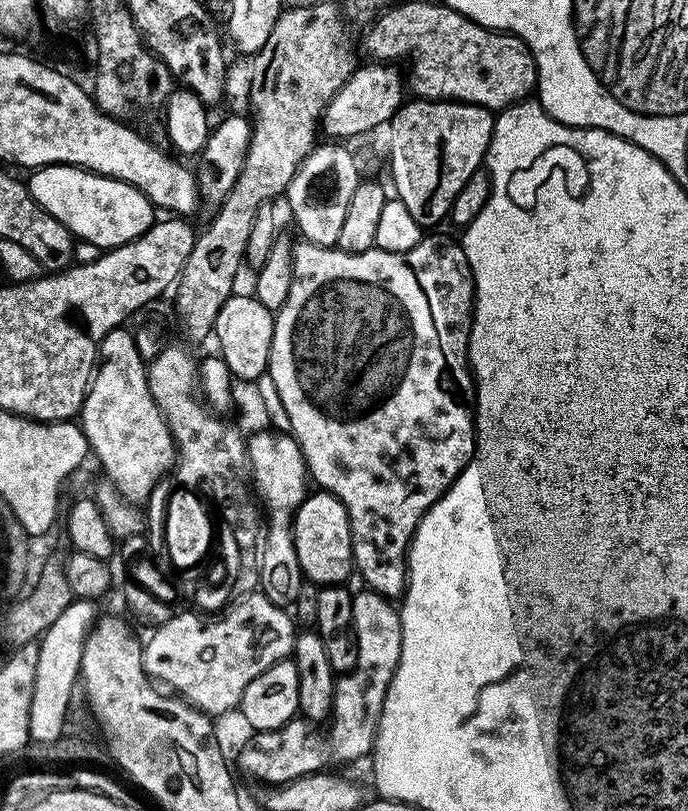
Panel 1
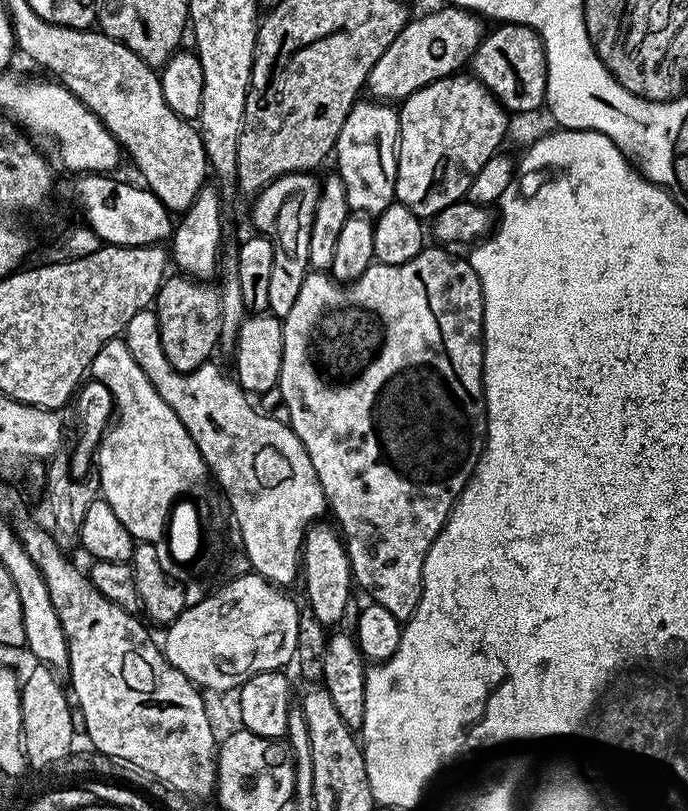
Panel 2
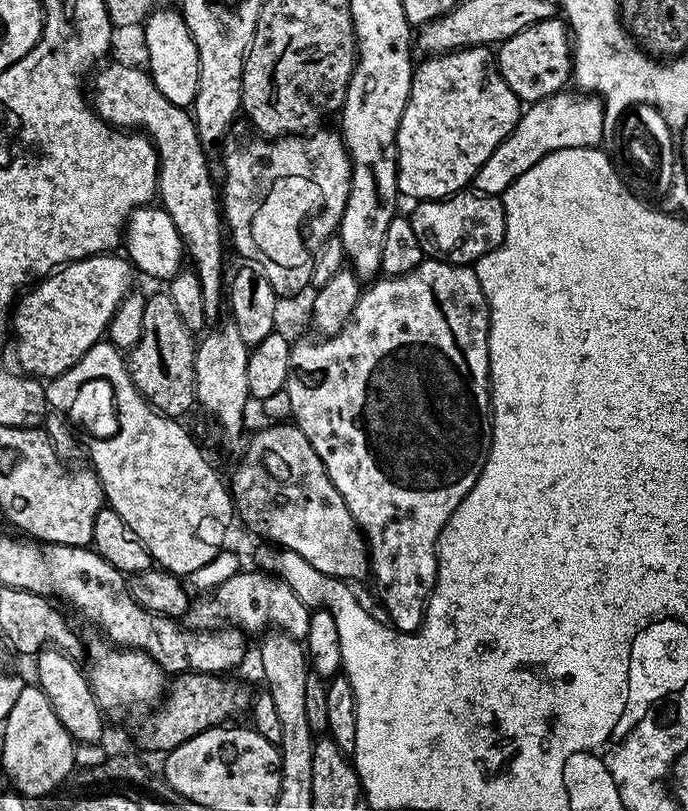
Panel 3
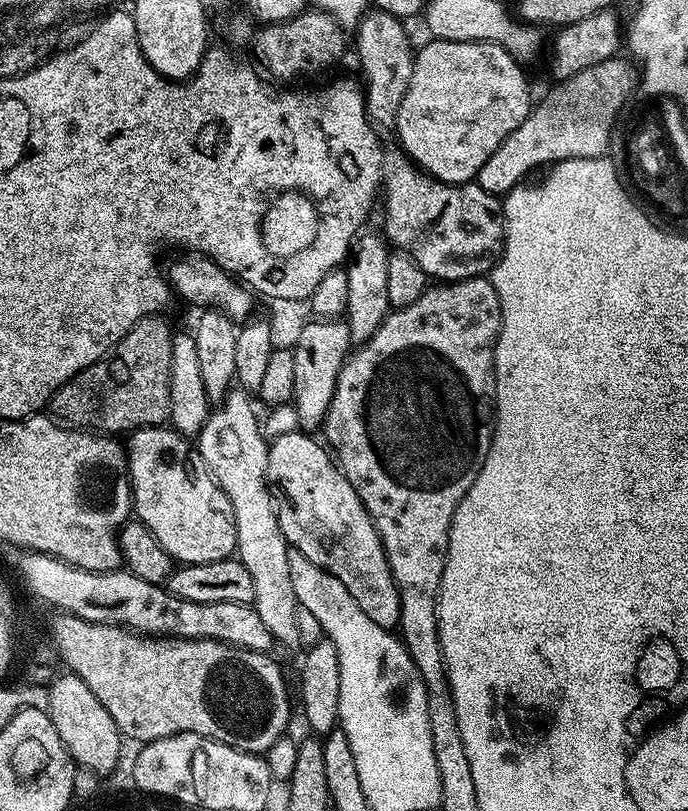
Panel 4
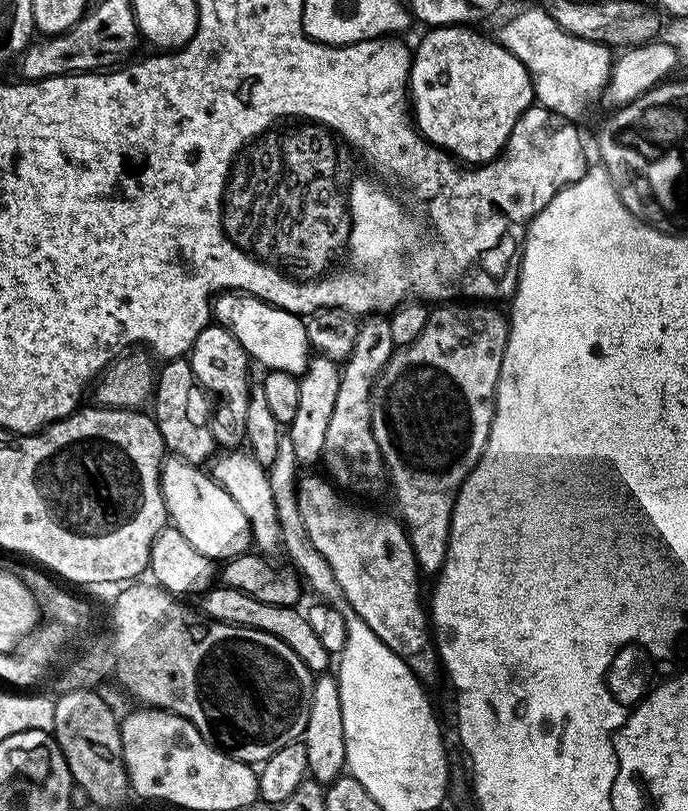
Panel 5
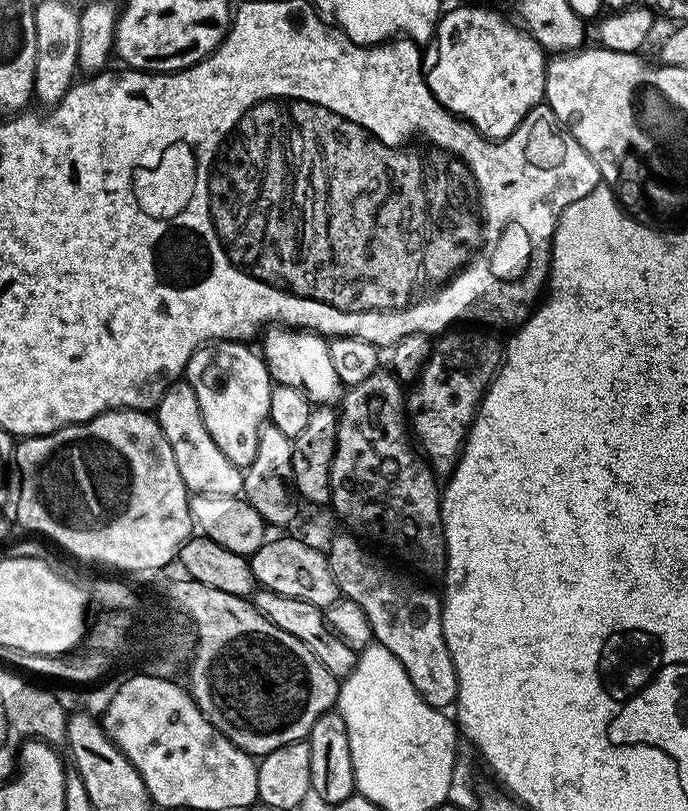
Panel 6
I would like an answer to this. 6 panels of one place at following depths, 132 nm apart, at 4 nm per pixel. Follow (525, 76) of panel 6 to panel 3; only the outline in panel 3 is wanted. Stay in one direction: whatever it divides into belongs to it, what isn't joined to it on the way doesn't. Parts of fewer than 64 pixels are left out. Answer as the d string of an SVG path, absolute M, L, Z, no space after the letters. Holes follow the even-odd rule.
M487 47L459 48L441 56L421 59L412 73L412 93L406 102L396 139L396 173L398 193L413 196L413 201L447 200L475 181L478 170L490 154L514 130L522 115L522 101L506 86L496 66L496 57Z

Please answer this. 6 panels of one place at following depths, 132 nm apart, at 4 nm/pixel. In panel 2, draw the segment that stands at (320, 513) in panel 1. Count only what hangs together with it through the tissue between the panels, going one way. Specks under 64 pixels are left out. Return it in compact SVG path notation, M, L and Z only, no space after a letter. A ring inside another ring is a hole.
M317 522L312 525L304 534L304 542L302 545L302 580L304 576L304 596L306 599L306 607L312 611L314 618L318 618L318 622L325 626L336 624L344 616L344 611L348 608L348 599L352 596L352 588L354 592L354 581L352 578L352 567L348 561L348 550L342 539L341 533L337 531L331 523Z

